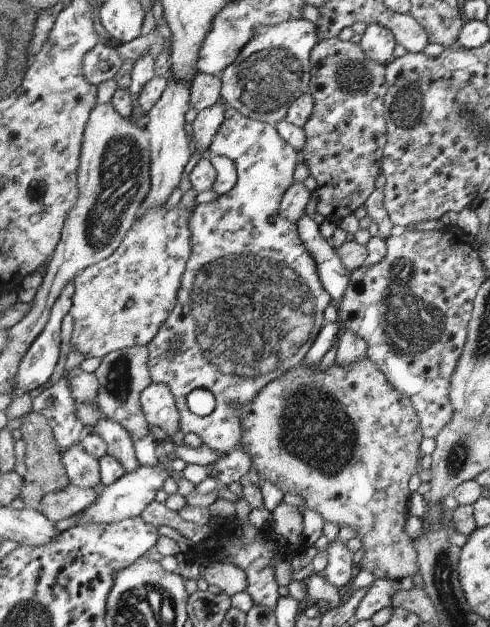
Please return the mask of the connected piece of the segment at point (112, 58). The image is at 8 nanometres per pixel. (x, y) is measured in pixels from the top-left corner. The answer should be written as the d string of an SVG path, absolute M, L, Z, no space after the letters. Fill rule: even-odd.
M99 42L99 45L91 49L84 57L84 72L87 81L101 85L103 81L117 77L123 60L124 57L117 47L109 47L104 42Z

